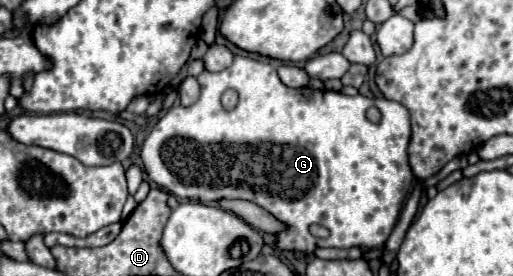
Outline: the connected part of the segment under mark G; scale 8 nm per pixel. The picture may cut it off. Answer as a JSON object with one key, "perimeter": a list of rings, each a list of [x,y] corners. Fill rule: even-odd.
{"perimeter":[[[234,57],[234,63],[220,71],[220,73],[210,73],[210,71],[204,71],[200,77],[198,77],[198,83],[200,83],[200,89],[202,89],[202,95],[200,99],[190,105],[190,107],[182,107],[182,105],[174,105],[172,109],[168,109],[168,113],[158,121],[158,125],[152,129],[152,133],[146,137],[144,145],[142,145],[142,163],[144,163],[144,171],[148,173],[148,179],[154,181],[158,187],[166,189],[168,193],[176,195],[178,199],[190,199],[190,201],[200,201],[200,203],[210,203],[210,201],[218,201],[220,197],[226,197],[226,199],[248,199],[248,201],[254,201],[256,205],[260,205],[262,209],[266,209],[268,213],[272,213],[282,225],[284,229],[280,233],[276,233],[276,247],[278,249],[286,249],[286,251],[306,251],[306,253],[312,253],[316,247],[360,247],[360,249],[372,249],[372,247],[382,247],[388,239],[388,235],[392,233],[394,225],[396,225],[396,217],[400,213],[400,205],[404,201],[404,197],[412,191],[414,187],[414,175],[410,171],[410,165],[408,165],[408,141],[410,141],[410,121],[408,121],[408,111],[404,109],[404,105],[396,103],[396,101],[390,101],[390,99],[376,99],[376,107],[380,109],[382,113],[382,123],[374,125],[366,119],[366,111],[374,105],[372,99],[364,97],[364,95],[356,95],[356,97],[348,97],[348,95],[342,95],[338,91],[328,91],[328,89],[312,89],[312,87],[300,87],[300,89],[292,89],[292,87],[286,87],[278,75],[276,75],[276,69],[270,65],[270,63],[262,63],[262,61],[256,61],[252,57]],[[226,89],[234,89],[238,91],[238,105],[232,109],[232,111],[226,111],[220,103],[220,97]],[[312,223],[318,223],[318,225],[324,225],[328,231],[330,231],[330,237],[326,239],[318,239],[314,237],[308,227]]]}

